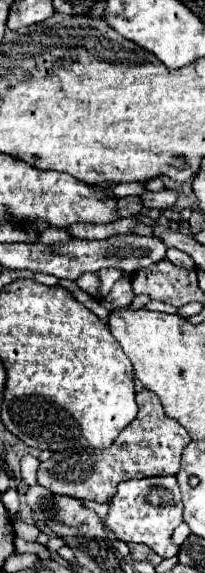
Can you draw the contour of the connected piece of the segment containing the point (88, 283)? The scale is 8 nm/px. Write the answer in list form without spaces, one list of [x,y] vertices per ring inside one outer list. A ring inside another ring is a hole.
[[[85,272],[85,274],[81,274],[81,276],[77,278],[77,286],[79,286],[81,290],[85,290],[87,294],[97,296],[97,292],[99,292],[99,278],[97,278],[97,274],[93,274],[93,272]]]

